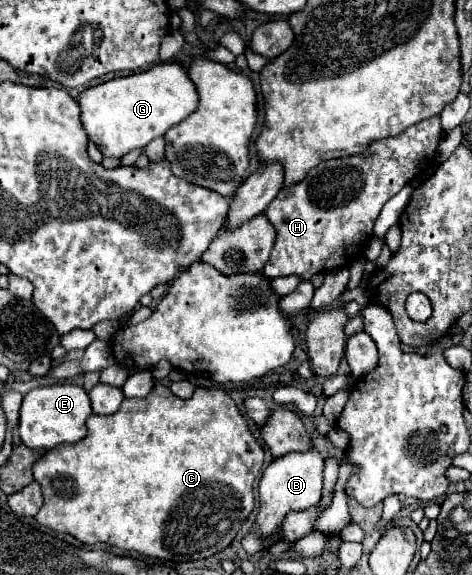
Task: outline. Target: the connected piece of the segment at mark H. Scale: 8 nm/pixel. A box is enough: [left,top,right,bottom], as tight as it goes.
[262,116,442,280]

